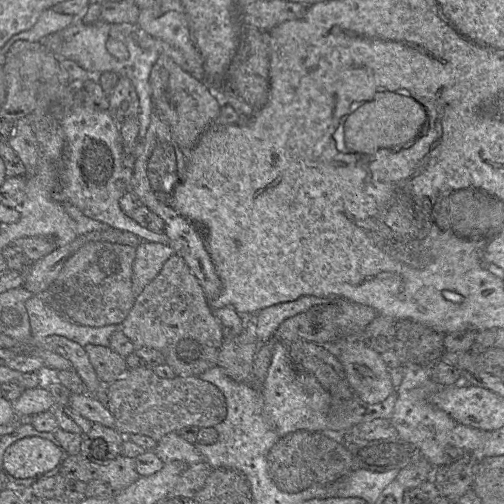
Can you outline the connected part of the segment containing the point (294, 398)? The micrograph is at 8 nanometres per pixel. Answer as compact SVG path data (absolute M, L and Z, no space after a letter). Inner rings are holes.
M280 341L275 342L271 362L261 385L261 393L264 399L263 418L282 437L296 430L346 432L361 422L377 418L389 420L397 400L397 394L393 392L384 401L375 404L368 404L356 396L348 400L333 401L330 393L313 374L300 371L294 366L288 345Z

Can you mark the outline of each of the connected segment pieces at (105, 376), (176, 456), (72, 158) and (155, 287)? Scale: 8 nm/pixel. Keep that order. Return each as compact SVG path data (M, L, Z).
M88 344L84 349L99 380L104 385L119 379L128 370L126 359L111 350L109 346Z
M176 432L163 436L157 442L154 452L163 463L180 461L185 463L186 466L191 466L204 461L194 444L186 441Z
M81 84L73 89L73 103L68 114L61 122L64 145L62 160L59 168L58 188L52 198L59 203L70 203L77 207L85 216L104 222L110 227L136 234L143 241L169 244L169 238L163 232L154 232L142 227L125 214L119 205L119 199L127 191L131 191L131 179L134 171L123 164L124 149L120 135L120 124L108 111L94 111L83 104Z
M176 254L166 260L159 274L135 298L120 327L135 349L150 347L160 351L176 376L198 376L217 366L224 340L223 328L213 315L201 284Z

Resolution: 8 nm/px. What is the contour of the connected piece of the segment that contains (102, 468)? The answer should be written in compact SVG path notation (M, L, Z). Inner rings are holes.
M119 455L110 462L97 466L97 478L108 483L119 492L139 478L136 470L135 459Z

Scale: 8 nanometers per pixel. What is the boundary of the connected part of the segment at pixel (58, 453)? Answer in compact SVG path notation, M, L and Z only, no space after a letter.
M25 437L4 452L4 470L15 478L25 479L43 474L61 465L65 452L60 446L39 437Z

